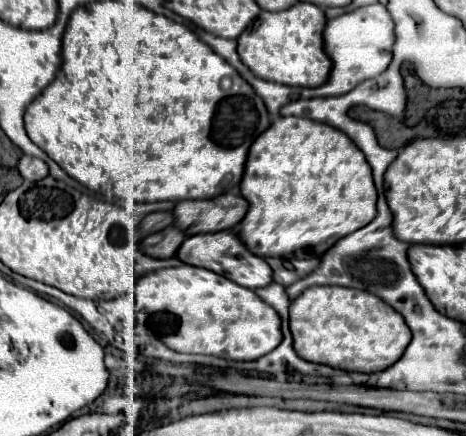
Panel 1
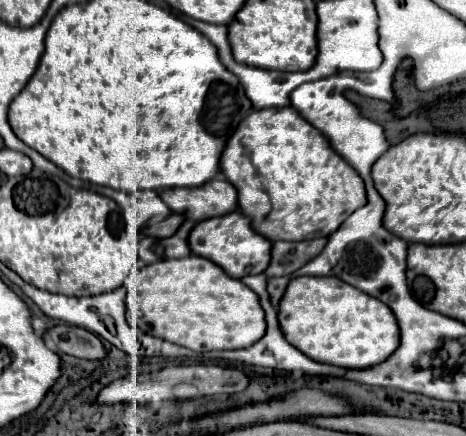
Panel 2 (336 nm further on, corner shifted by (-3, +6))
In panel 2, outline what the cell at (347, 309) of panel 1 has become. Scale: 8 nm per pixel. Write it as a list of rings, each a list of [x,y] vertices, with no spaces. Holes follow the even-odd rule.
[[[324,276],[292,278],[278,306],[278,320],[286,340],[316,362],[344,368],[370,368],[384,362],[400,342],[392,310],[366,292]]]

